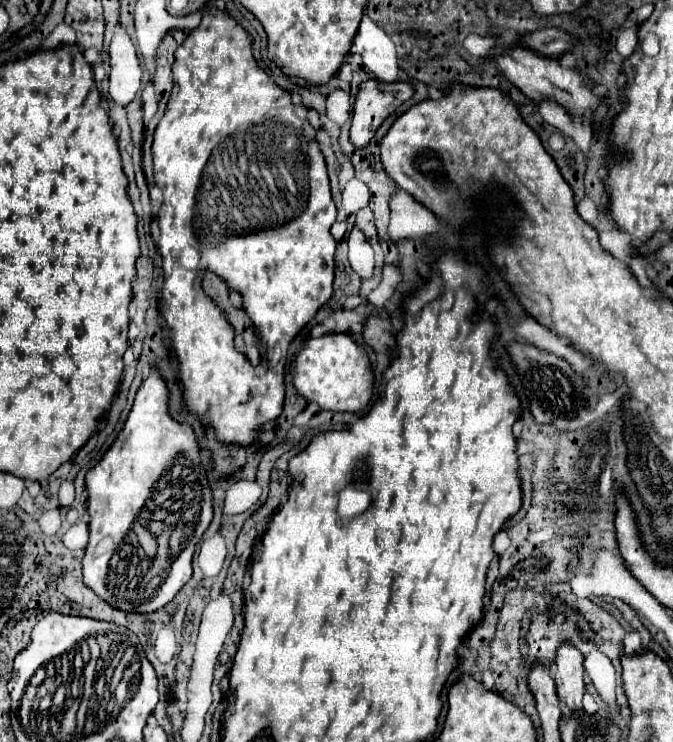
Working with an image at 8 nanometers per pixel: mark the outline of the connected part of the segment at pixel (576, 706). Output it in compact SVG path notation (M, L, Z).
M561 644L557 650L557 674L553 674L559 700L567 708L567 712L583 710L581 700L585 694L583 682L583 654L573 644Z

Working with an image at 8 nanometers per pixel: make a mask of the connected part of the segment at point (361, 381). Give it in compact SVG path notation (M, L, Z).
M325 334L307 340L305 348L295 360L293 384L303 398L317 402L323 410L359 412L371 400L373 372L367 352L349 334Z

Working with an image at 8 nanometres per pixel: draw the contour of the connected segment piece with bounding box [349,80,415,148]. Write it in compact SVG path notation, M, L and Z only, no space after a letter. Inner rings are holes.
M363 82L353 106L353 124L349 132L353 146L365 148L371 142L375 130L413 94L415 88L409 82Z

